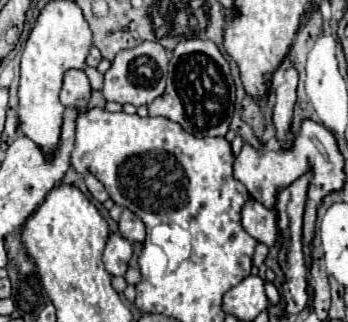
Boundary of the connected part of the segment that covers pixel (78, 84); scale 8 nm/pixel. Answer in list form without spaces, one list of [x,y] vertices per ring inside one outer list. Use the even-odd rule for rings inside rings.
[[[68,70],[64,76],[64,86],[60,92],[60,102],[66,108],[76,108],[76,110],[86,110],[90,102],[90,82],[88,76],[82,70]]]

